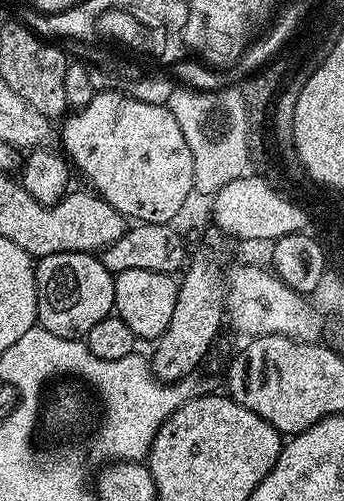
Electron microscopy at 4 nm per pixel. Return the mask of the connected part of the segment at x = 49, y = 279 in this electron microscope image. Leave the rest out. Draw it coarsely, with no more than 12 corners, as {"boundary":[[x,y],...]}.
{"boundary":[[56,252],[34,267],[38,321],[85,339],[114,310],[101,257]]}

